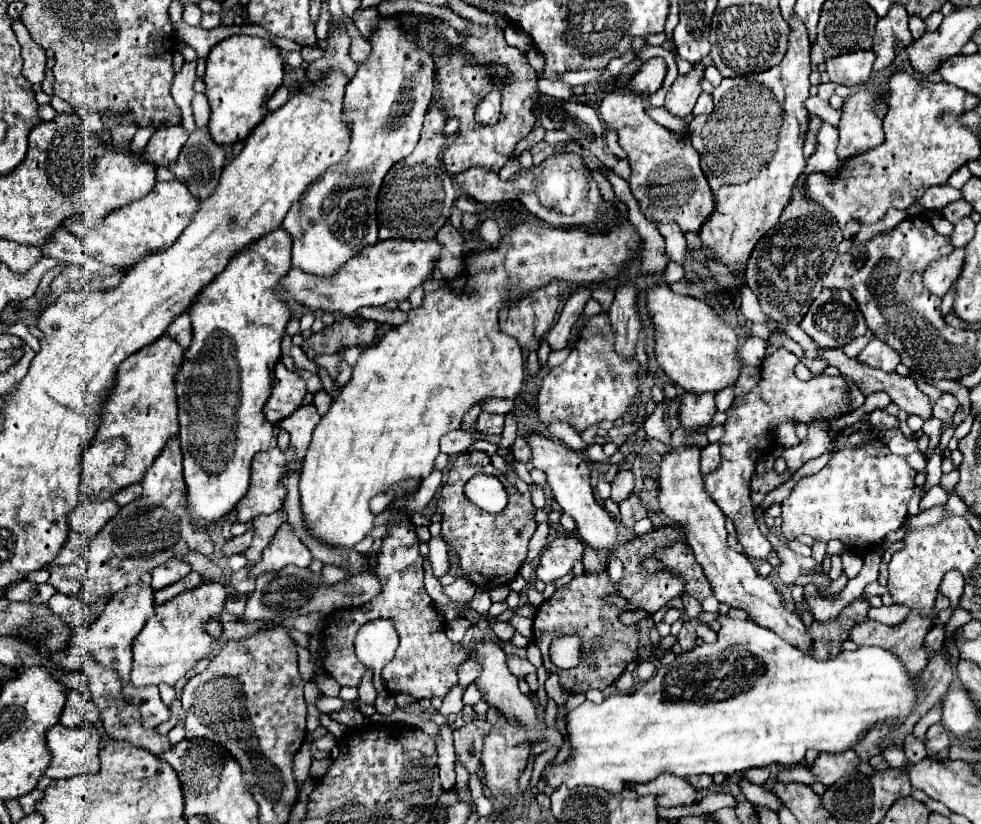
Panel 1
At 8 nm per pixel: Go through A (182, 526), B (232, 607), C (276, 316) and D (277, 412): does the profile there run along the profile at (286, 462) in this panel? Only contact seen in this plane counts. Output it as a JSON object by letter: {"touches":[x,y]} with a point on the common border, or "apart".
{"A":"apart","B":"apart","C":{"touches":[250,472]},"D":"apart"}

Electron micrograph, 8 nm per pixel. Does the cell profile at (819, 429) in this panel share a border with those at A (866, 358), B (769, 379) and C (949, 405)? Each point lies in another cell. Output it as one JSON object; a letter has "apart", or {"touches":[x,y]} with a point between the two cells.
{"A":"apart","B":{"touches":[820,419]},"C":"apart"}

